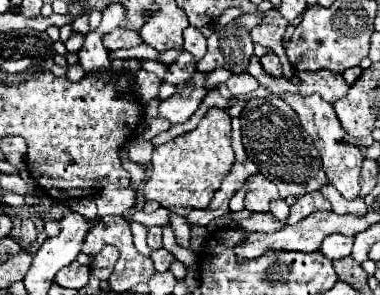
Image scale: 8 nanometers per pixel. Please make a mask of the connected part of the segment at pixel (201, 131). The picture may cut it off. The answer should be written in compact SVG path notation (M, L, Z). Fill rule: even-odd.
M211 108L195 130L155 146L151 178L143 186L143 196L145 200L155 200L179 216L187 216L195 208L209 206L233 162L231 118L227 110Z

